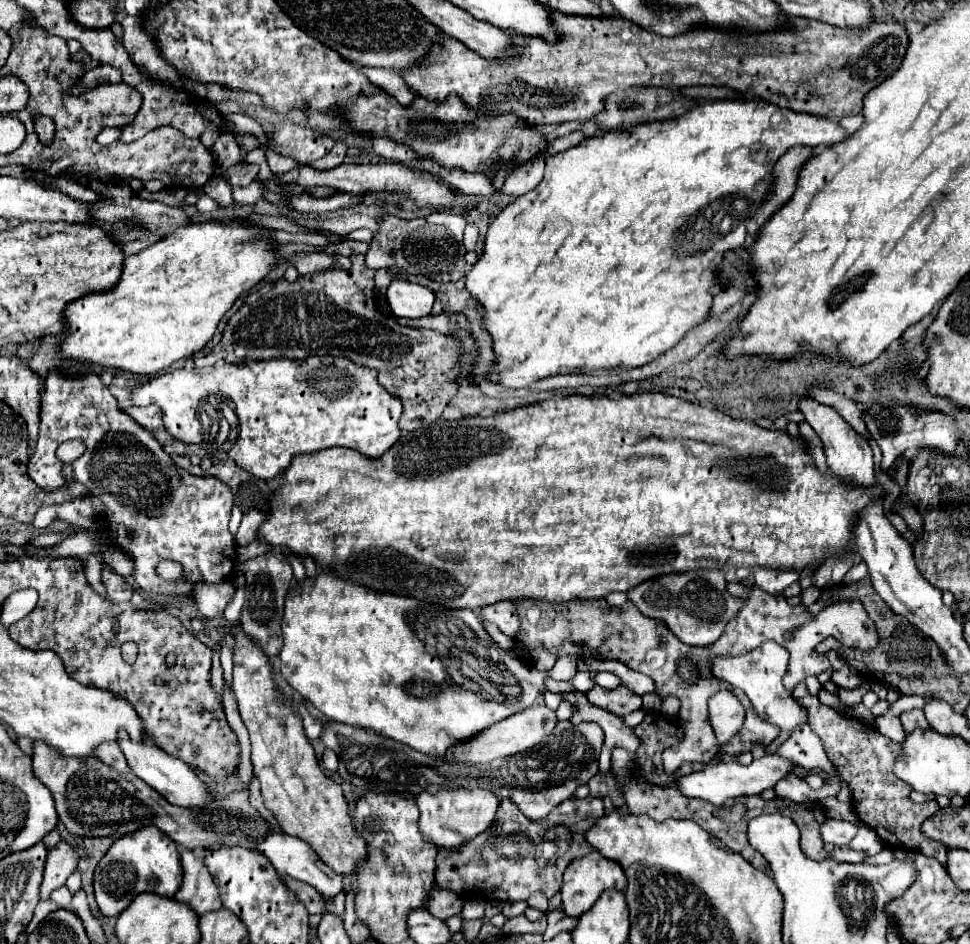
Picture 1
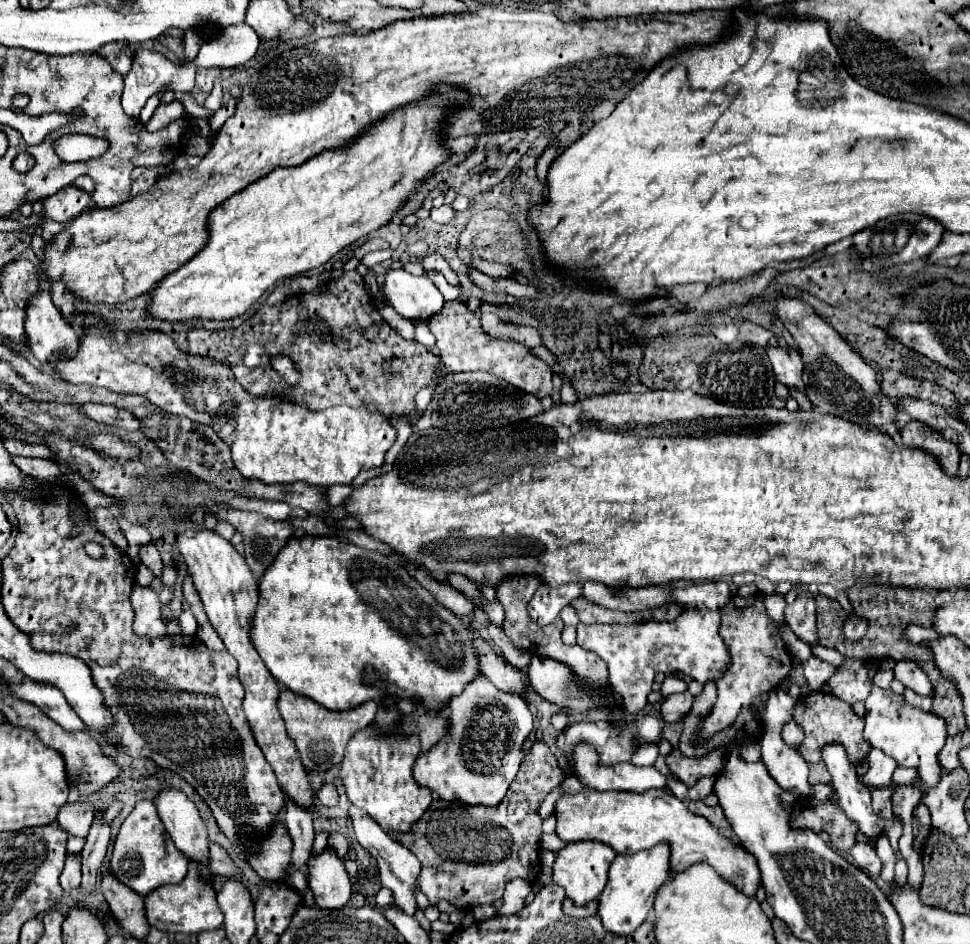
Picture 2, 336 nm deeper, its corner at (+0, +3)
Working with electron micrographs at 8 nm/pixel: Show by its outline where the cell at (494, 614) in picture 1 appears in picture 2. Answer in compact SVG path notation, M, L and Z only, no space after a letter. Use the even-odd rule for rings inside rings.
M542 584L530 600L528 612L534 620L540 620L540 626L546 626L558 618L564 606L582 596L580 590L582 586L578 584L566 584L558 588L548 588L548 584Z

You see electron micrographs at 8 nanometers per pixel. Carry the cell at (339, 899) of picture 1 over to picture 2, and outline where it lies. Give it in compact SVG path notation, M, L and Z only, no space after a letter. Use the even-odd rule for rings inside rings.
M286 796L286 814L284 814L284 822L288 828L288 834L292 836L294 842L294 850L292 850L292 866L294 868L306 868L306 856L314 844L314 826L312 826L312 814L292 802Z

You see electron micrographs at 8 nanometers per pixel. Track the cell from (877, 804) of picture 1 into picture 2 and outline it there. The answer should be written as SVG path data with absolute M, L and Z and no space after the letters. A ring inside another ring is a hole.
M810 692L810 694L802 696L802 698L798 698L796 708L794 708L794 720L804 730L804 742L800 746L800 754L808 762L810 784L828 784L830 782L826 764L820 758L820 748L822 746L832 744L832 742L842 744L846 748L852 763L860 762L870 752L871 746L862 736L864 720L854 714L850 704L844 704L842 700L838 700L836 696L832 696L828 692Z

